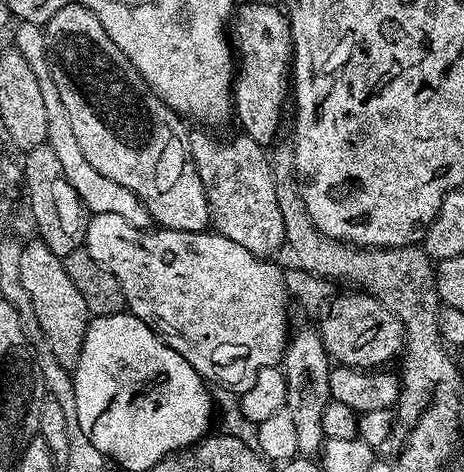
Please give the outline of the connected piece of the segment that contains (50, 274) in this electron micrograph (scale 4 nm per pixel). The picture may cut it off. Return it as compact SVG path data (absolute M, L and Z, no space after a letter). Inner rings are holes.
M32 240L23 247L18 272L21 273L22 285L30 296L39 333L44 333L46 347L62 367L75 367L82 352L82 340L86 340L90 315L86 308L86 300L82 300L82 292L78 292L74 280L70 280L66 272L63 258L50 252L44 242Z

